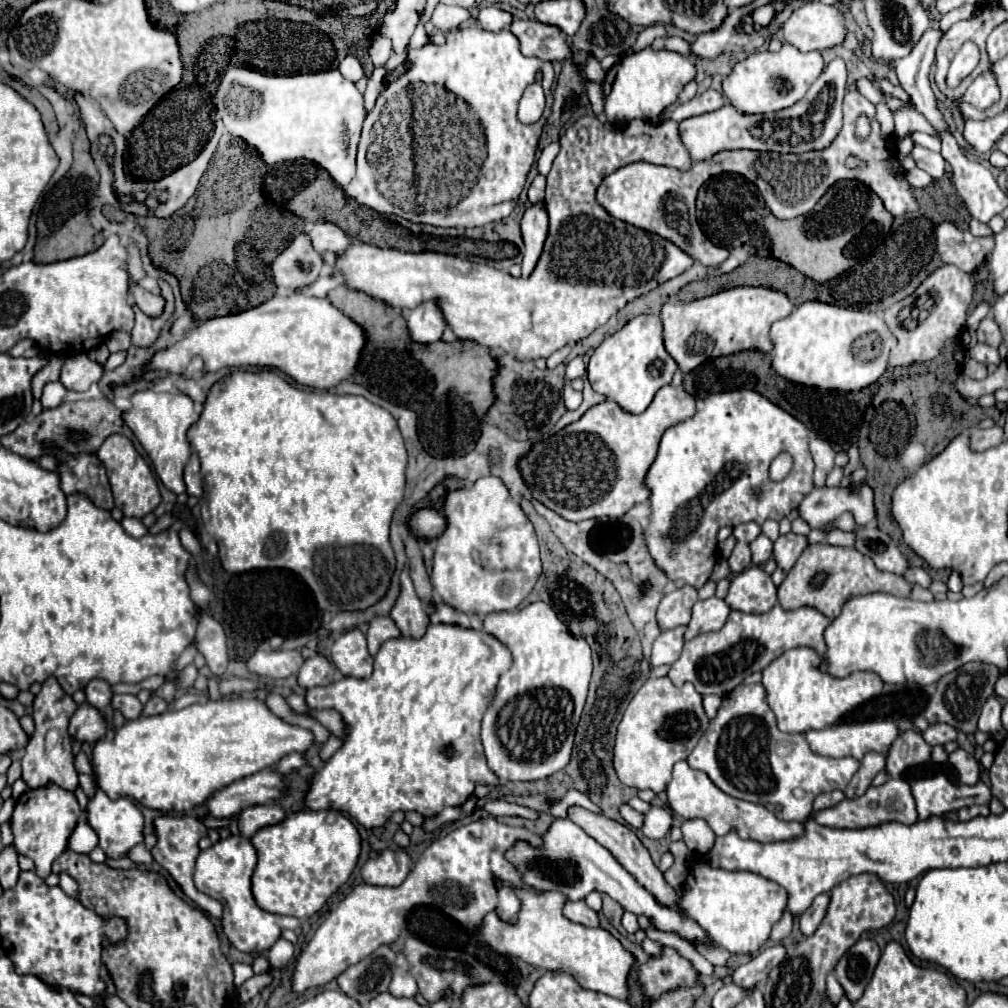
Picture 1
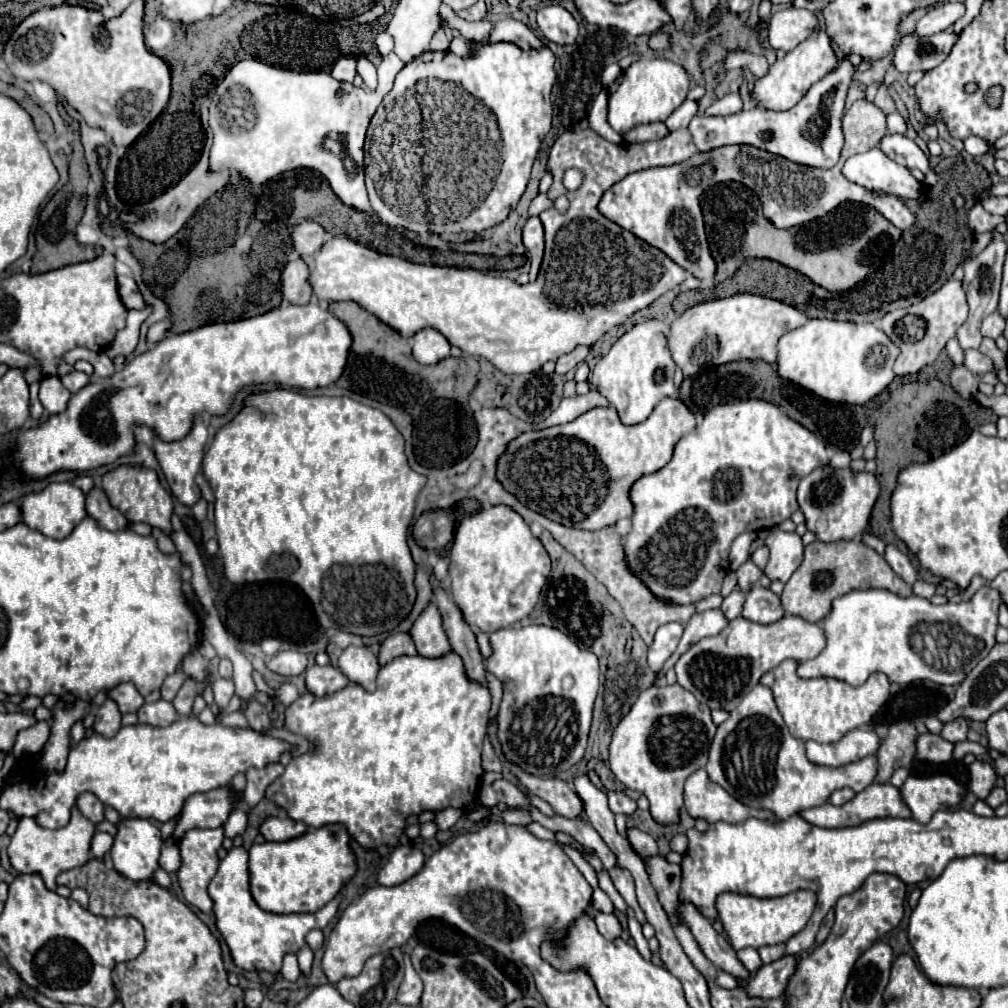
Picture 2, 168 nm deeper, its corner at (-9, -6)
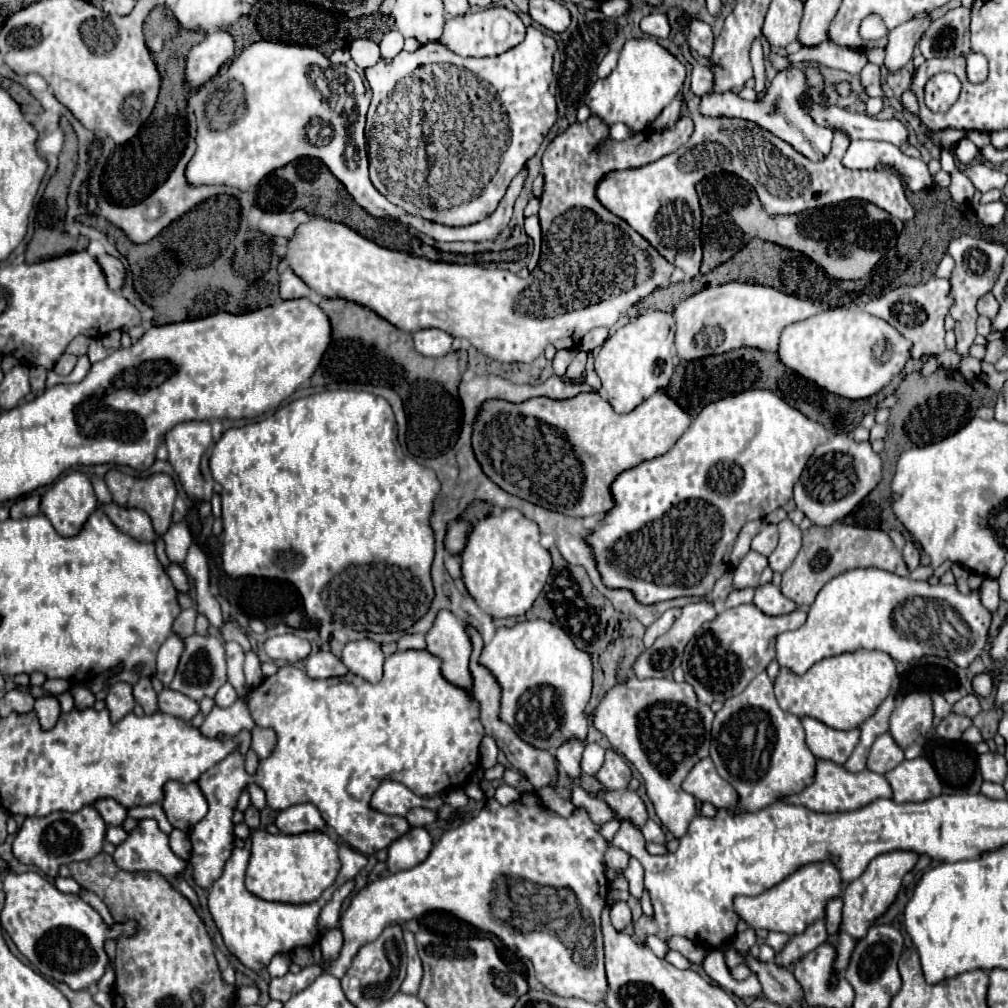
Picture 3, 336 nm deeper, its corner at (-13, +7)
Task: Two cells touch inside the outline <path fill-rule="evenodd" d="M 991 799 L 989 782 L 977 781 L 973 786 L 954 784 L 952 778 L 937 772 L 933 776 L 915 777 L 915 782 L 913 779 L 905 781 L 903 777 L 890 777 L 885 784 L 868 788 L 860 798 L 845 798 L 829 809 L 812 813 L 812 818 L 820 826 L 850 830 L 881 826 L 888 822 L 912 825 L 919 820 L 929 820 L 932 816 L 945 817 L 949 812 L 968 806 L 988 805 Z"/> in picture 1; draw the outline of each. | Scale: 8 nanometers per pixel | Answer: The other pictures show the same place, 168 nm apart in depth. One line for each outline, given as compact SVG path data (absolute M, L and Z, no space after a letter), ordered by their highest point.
M935 773L933 776L909 780L919 820L932 816L945 817L949 812L973 805L988 805L992 799L989 782L977 781L969 786L954 784L952 778Z
M890 777L885 784L868 788L860 798L845 798L839 804L829 809L812 813L812 818L820 826L850 830L881 826L881 824L888 822L900 822L900 824L912 825L919 821L910 783L905 781L903 777Z

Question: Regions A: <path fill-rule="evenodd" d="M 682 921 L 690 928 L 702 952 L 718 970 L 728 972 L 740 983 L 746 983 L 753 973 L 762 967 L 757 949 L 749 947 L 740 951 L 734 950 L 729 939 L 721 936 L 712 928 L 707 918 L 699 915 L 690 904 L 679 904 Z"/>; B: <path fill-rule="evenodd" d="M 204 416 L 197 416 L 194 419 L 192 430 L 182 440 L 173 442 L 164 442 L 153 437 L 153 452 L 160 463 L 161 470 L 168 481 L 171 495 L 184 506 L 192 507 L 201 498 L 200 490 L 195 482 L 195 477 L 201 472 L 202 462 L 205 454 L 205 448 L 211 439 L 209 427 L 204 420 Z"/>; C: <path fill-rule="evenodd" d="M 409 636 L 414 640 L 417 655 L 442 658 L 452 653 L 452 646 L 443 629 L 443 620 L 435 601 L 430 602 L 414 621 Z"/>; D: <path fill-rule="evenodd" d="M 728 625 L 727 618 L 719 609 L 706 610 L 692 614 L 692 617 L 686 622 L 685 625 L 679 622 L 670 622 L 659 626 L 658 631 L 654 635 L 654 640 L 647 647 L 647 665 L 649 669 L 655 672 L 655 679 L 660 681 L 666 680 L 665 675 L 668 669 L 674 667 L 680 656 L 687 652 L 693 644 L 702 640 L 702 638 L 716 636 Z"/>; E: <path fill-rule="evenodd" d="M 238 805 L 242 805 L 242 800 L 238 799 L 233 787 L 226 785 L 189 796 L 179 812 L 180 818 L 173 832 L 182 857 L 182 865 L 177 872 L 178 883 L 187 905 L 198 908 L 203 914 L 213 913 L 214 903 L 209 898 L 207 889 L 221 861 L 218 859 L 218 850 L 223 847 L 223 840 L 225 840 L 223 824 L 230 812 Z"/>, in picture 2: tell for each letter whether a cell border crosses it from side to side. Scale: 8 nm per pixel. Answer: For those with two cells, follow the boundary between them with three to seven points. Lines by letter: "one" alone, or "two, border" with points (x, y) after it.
A: two, border (737, 951), (737, 958), (751, 974)
B: one
C: one
D: two, border (683, 625), (682, 635), (675, 649), (655, 673)
E: two, border (222, 827), (194, 827), (186, 831), (179, 841)

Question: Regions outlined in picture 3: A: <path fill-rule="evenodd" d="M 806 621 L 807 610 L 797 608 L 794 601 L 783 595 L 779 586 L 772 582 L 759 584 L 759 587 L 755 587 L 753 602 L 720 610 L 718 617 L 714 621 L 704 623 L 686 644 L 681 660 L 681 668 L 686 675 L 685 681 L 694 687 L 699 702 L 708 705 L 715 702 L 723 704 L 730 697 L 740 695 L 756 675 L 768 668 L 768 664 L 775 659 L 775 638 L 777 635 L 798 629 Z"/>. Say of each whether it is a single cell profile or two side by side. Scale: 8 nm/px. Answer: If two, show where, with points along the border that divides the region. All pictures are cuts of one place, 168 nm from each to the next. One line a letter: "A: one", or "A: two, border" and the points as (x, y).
A: two, border (752, 602), (767, 614), (773, 615), (790, 612), (797, 608)

